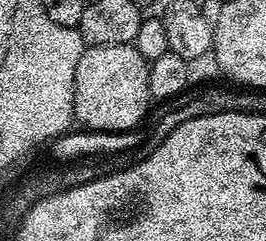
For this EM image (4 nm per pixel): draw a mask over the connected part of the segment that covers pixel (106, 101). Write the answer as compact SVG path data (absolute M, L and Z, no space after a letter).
M135 44L115 45L114 47L85 48L82 59L78 59L78 71L74 71L74 115L85 130L97 133L126 133L135 130L136 124L148 113L149 62L138 55Z

